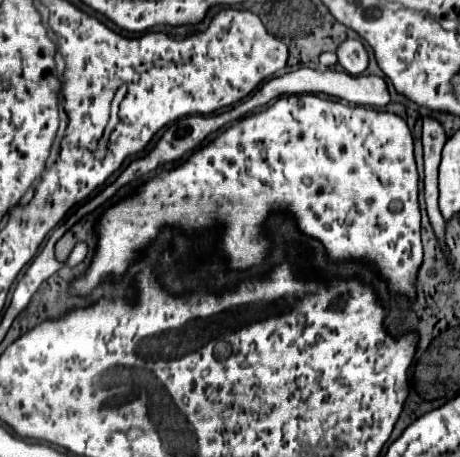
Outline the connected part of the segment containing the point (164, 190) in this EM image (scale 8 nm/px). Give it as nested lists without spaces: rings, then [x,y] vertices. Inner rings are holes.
[[[289,95],[261,113],[237,121],[225,129],[211,145],[199,149],[181,167],[147,181],[137,193],[125,197],[101,217],[99,249],[83,279],[73,283],[73,295],[87,295],[105,275],[123,275],[135,251],[157,237],[163,225],[181,225],[191,233],[201,233],[215,223],[223,225],[221,249],[229,257],[231,269],[249,269],[261,263],[269,241],[261,225],[269,211],[291,211],[299,229],[319,239],[331,259],[363,259],[387,279],[389,289],[415,295],[415,275],[423,259],[419,237],[419,179],[413,159],[413,139],[407,123],[393,113],[371,107],[349,107],[317,95]]]

